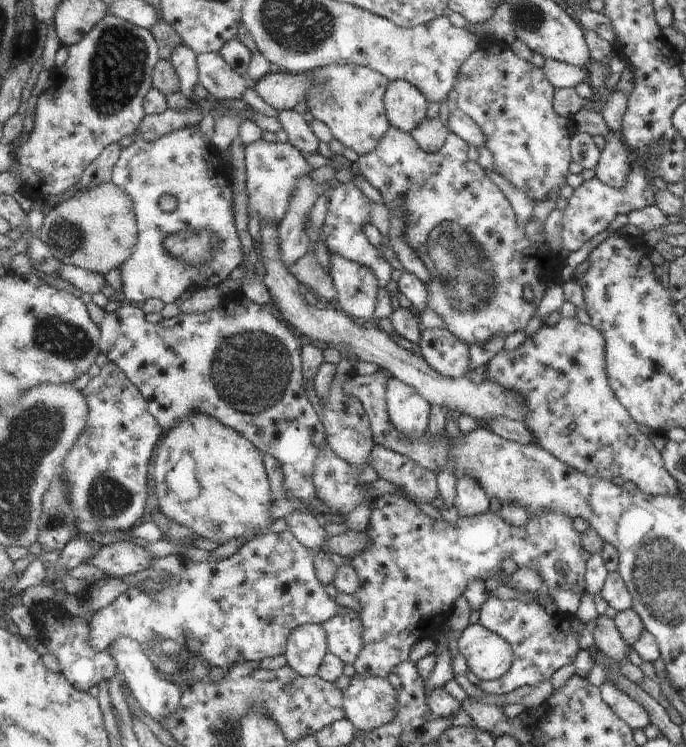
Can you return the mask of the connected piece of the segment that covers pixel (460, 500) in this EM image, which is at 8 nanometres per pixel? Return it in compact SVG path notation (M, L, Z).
M470 477L457 479L453 507L458 517L472 517L490 509L488 497Z

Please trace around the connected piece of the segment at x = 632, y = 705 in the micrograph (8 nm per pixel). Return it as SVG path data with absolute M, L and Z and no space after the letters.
M603 683L599 688L601 700L613 711L627 726L634 730L643 730L650 724L645 709L615 685Z

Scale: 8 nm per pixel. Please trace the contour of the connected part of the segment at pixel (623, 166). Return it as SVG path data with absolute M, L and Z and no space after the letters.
M607 131L603 148L593 169L595 178L611 188L618 189L624 185L628 170L625 145L618 135Z

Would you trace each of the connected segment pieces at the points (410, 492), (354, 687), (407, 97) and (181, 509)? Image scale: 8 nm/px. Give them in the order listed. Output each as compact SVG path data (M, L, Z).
M376 444L370 466L380 478L392 482L417 504L431 504L435 498L439 498L437 475L414 464L408 456Z
M355 674L343 690L346 717L361 731L374 731L396 716L397 689L389 679Z
M390 81L384 101L389 122L405 132L411 133L427 119L428 98L409 81Z
M189 413L186 417L179 419L174 426L175 427L171 427L166 431L166 435L162 438L161 444L157 447L157 454L154 456L155 493L158 499L159 509L179 524L191 527L198 536L211 541L225 543L227 540L231 540L231 538L239 538L239 536L244 536L246 540L249 540L259 533L267 533L273 522L273 520L271 520L271 512L269 512L269 508L271 508L271 504L273 504L273 500L276 498L272 493L267 468L264 463L264 456L260 452L260 449L240 432L229 428L220 420L217 420L217 417L205 413Z

